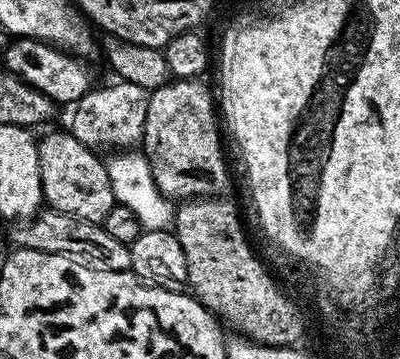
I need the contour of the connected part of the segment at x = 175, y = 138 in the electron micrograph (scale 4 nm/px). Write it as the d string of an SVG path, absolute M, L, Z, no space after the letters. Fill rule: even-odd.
M173 78L164 87L151 92L149 109L146 113L142 147L147 152L146 158L152 165L152 176L158 189L169 200L187 201L216 197L228 187L228 167L224 164L224 151L220 148L220 131L216 128L218 115L214 110L214 95L199 78Z

